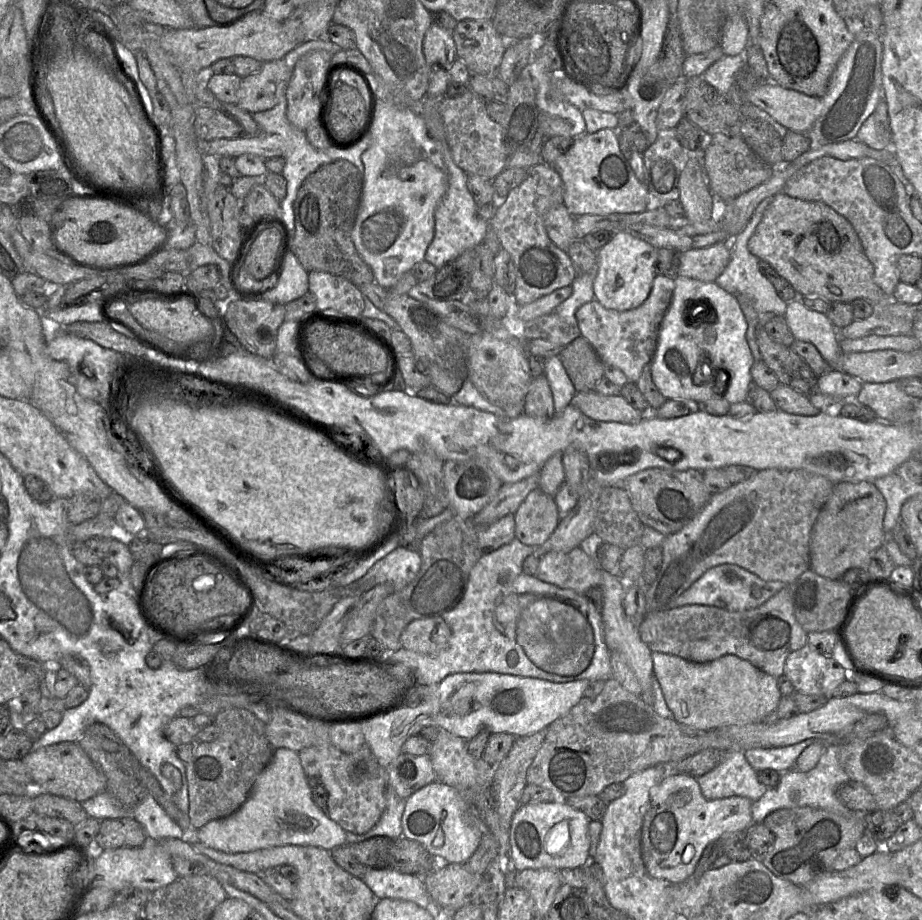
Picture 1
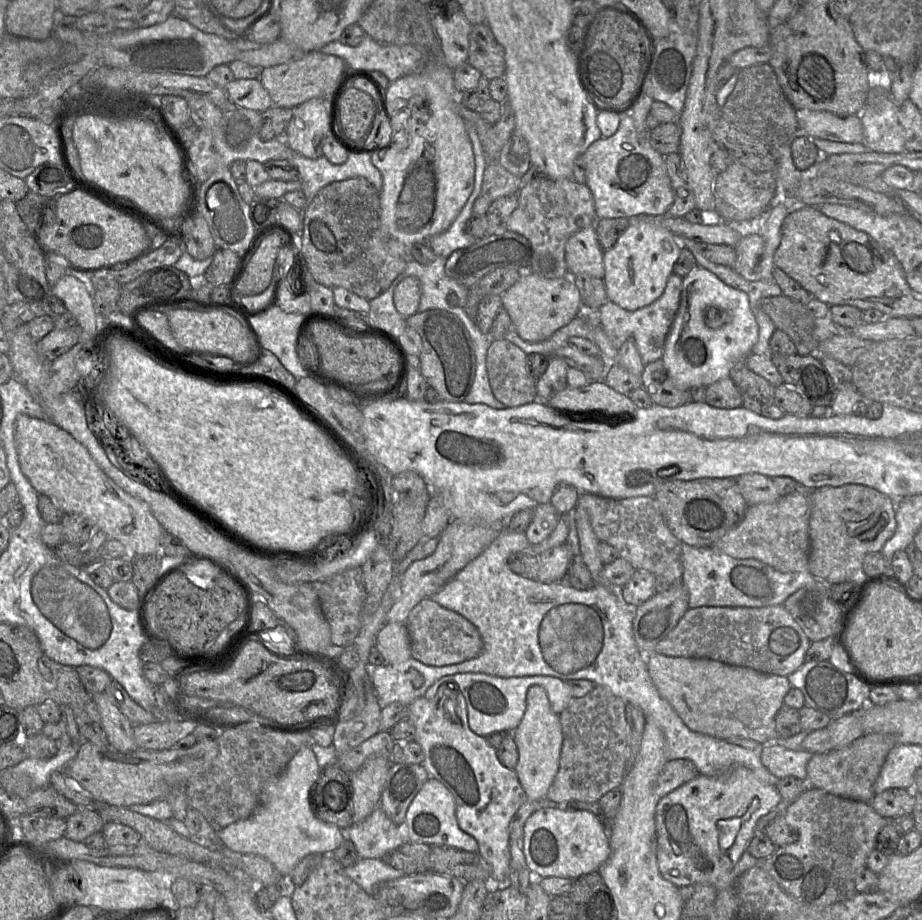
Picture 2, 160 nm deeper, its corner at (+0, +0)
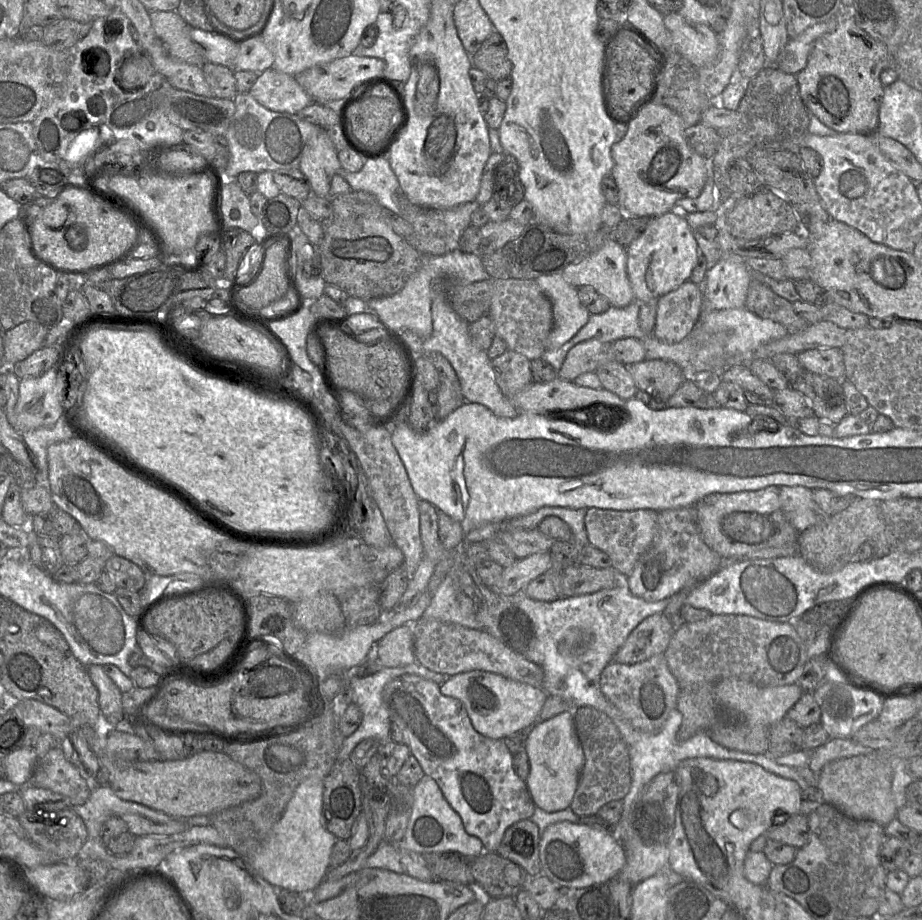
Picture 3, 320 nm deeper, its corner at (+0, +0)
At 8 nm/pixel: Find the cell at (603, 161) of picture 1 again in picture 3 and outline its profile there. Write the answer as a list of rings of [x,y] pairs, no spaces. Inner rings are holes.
[[[651,102],[627,126],[624,138],[617,140],[611,147],[614,166],[611,177],[619,190],[618,208],[621,217],[631,214],[637,217],[655,218],[672,210],[679,199],[698,197],[710,177],[710,159],[695,153],[687,144],[684,131],[688,126],[672,109]]]

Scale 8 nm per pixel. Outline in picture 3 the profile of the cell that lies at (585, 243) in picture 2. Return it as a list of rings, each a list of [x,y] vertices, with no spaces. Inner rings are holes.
[[[607,238],[599,248],[582,257],[579,261],[567,265],[561,275],[566,282],[576,288],[591,286],[604,296],[611,306],[628,306],[635,301],[635,298],[627,276],[626,248]]]

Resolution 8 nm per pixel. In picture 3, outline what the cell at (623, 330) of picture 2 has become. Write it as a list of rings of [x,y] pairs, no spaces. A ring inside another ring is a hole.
[[[690,280],[658,298],[652,335],[665,343],[683,340],[693,329],[703,307],[701,287]]]

